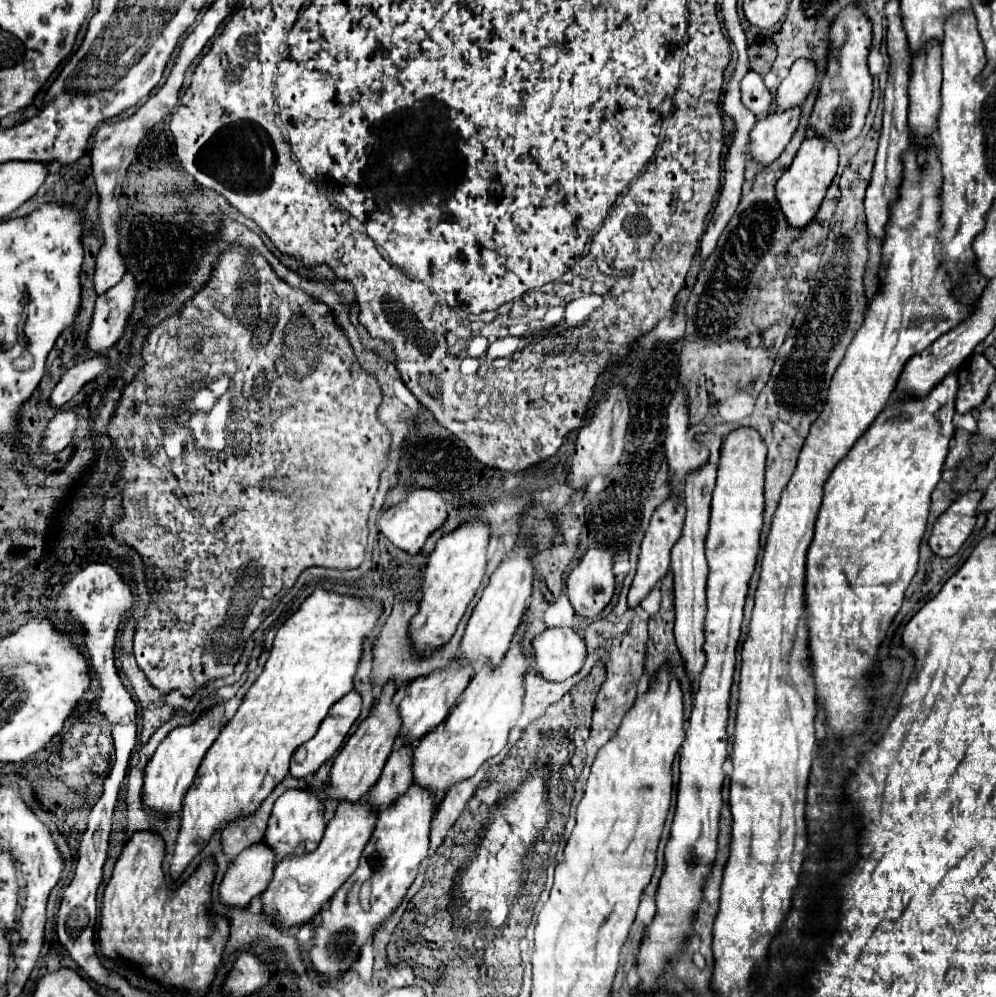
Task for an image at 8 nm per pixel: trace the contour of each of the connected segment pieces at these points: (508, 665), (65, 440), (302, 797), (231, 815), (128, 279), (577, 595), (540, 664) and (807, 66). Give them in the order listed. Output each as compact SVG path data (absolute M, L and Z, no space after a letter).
M511 642L511 648L503 662L489 670L489 666L483 666L473 680L469 682L467 690L459 696L457 704L433 730L433 734L427 734L413 750L413 782L425 790L429 790L435 796L445 796L449 788L455 784L471 778L477 768L489 760L491 756L499 754L507 744L507 734L511 726L517 722L521 708L523 708L523 674L527 668L527 658L523 656L523 648L517 642Z
M61 410L55 414L55 418L47 424L45 436L43 436L43 450L47 454L57 454L71 442L77 428L77 416L73 410Z
M309 788L307 790L287 790L283 796L277 798L269 824L267 824L267 832L265 832L265 842L275 852L277 858L303 856L317 848L317 844L323 838L325 826L327 826L323 806L325 806L325 800L321 800Z
M317 588L301 604L301 608L279 628L273 642L271 656L261 676L249 688L233 720L223 728L223 732L217 736L217 740L205 754L197 778L183 798L181 828L179 828L175 854L171 858L171 868L169 868L173 880L177 880L183 874L187 864L209 844L211 836L217 830L225 828L231 822L237 822L239 818L249 818L251 814L255 814L261 802L275 790L275 786L283 782L283 778L289 774L291 754L303 742L311 740L317 734L317 728L327 716L329 708L353 690L353 674L359 664L363 640L375 628L379 616L381 616L379 602L339 596Z
M125 274L117 286L109 288L105 296L101 294L97 298L93 320L85 338L85 346L91 352L101 354L121 338L125 322L133 310L135 296L137 286L133 282L133 276Z
M589 548L571 570L565 594L579 616L597 616L613 598L613 554L601 548Z
M549 628L531 642L535 670L549 682L563 682L577 674L585 662L585 642L571 628Z
M805 58L797 60L789 70L787 78L777 88L775 94L777 112L785 112L789 108L801 106L813 88L815 76L817 76L817 68L813 66L813 62L805 62Z

